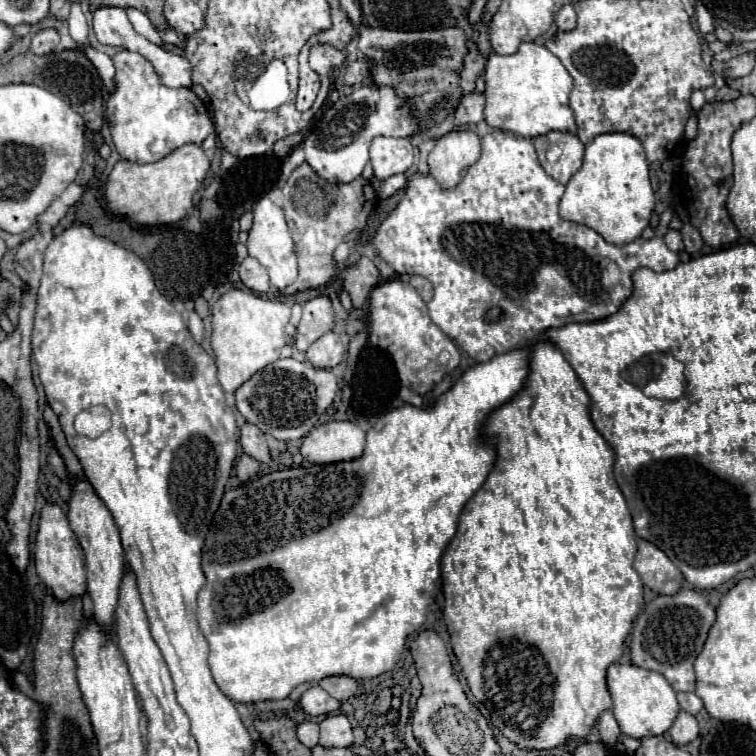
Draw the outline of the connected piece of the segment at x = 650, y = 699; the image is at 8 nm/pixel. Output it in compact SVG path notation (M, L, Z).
M612 664L608 668L608 690L614 700L612 712L622 734L634 738L662 736L674 724L674 718L680 712L676 692L672 690L670 682L666 682L666 678L654 670L644 670L632 664Z

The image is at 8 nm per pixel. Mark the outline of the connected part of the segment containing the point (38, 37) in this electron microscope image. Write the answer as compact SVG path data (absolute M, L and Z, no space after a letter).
M40 30L32 36L30 50L34 54L50 54L58 42L60 42L60 36L56 30Z

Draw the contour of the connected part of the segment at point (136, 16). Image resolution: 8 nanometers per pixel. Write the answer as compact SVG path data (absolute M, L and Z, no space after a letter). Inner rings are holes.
M128 8L126 14L128 14L128 20L132 22L134 30L136 30L140 36L144 36L146 40L150 40L152 44L162 46L162 40L160 40L160 36L158 36L156 28L152 26L152 22L148 20L148 16L146 16L144 12L140 12L140 10L136 10L136 8Z

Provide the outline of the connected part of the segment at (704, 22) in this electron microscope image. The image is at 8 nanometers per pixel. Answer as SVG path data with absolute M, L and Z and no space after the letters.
M700 8L698 10L698 26L700 26L700 32L702 34L708 34L714 30L714 22L712 22L712 16L706 8Z

